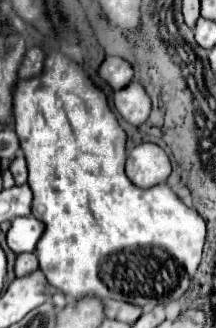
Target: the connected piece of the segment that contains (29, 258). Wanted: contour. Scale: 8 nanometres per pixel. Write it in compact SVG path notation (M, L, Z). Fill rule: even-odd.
M34 252L18 254L18 258L16 258L16 276L26 276L26 274L32 274L34 270L38 270L36 254Z

